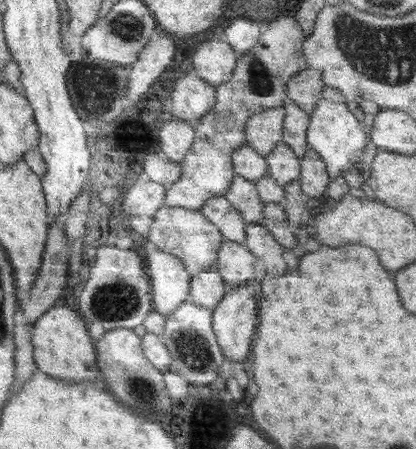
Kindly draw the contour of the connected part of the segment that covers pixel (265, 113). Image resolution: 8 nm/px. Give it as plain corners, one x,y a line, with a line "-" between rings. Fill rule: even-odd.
283,107
262,110
249,118
245,127
246,145
257,151
263,158
270,155
278,142
282,142
285,117

